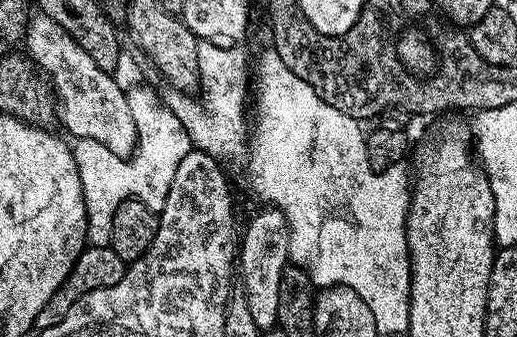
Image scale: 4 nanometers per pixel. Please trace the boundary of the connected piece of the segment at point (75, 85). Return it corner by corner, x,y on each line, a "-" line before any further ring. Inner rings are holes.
87,65
81,70
72,68
66,72
61,89
61,119
74,138
91,139
103,144
111,153
122,159
130,158
138,148
139,134
133,117
130,96
121,89
110,72

